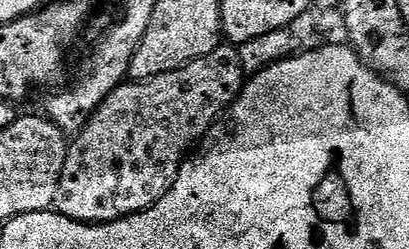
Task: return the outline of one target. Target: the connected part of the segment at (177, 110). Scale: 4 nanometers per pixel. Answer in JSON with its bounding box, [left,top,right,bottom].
[54,45,244,223]

